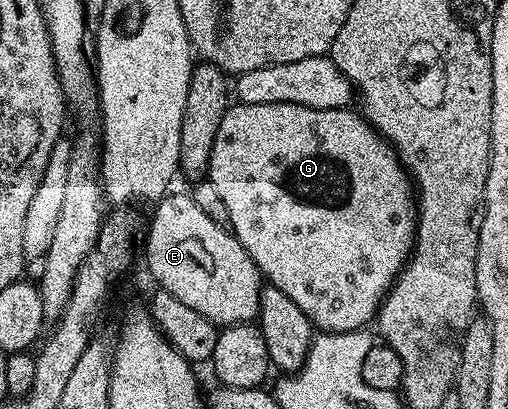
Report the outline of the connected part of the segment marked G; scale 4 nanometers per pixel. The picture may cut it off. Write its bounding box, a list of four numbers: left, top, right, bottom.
[207,102,417,332]

